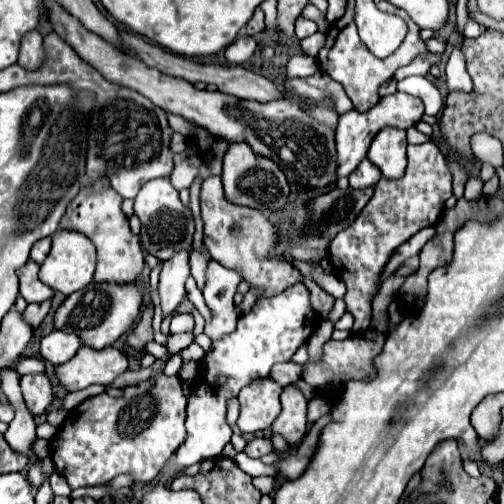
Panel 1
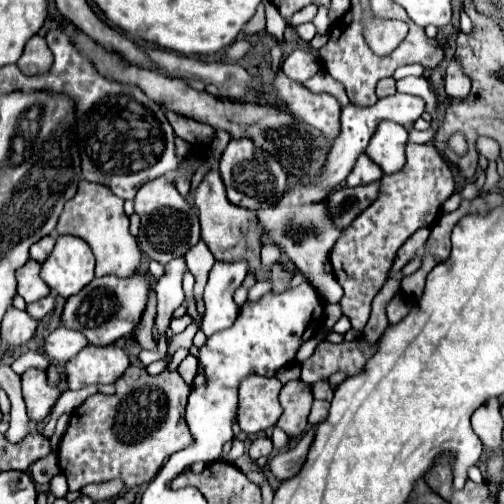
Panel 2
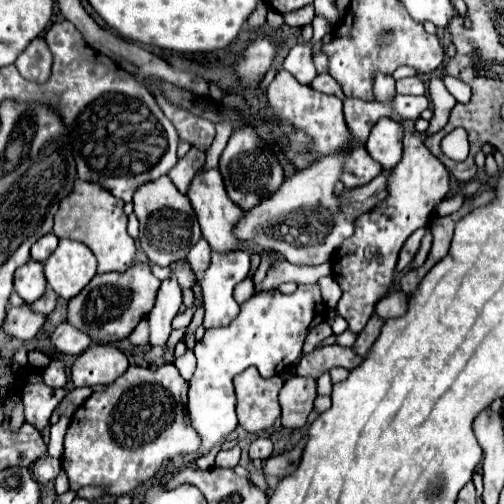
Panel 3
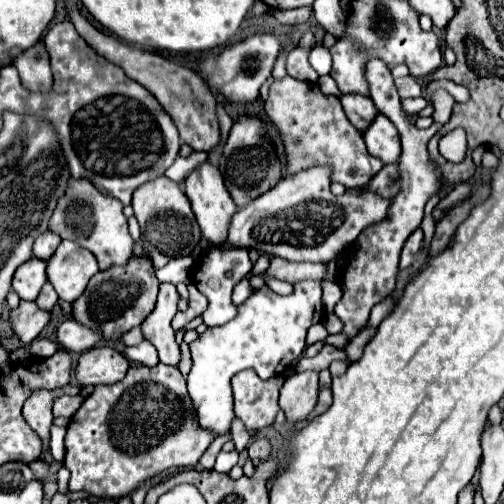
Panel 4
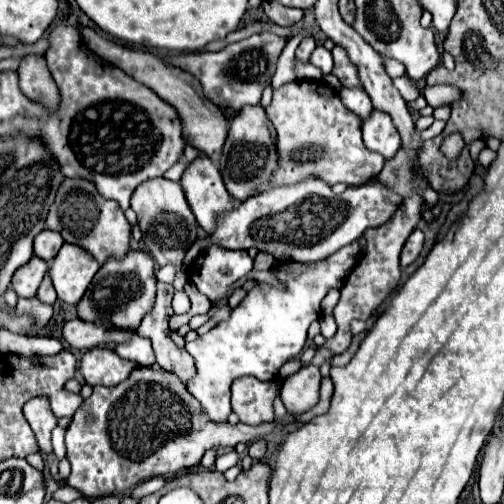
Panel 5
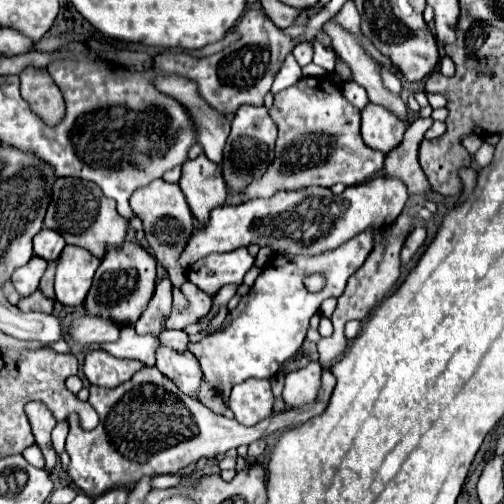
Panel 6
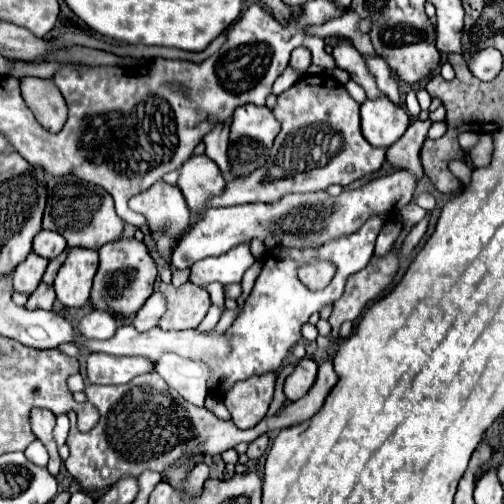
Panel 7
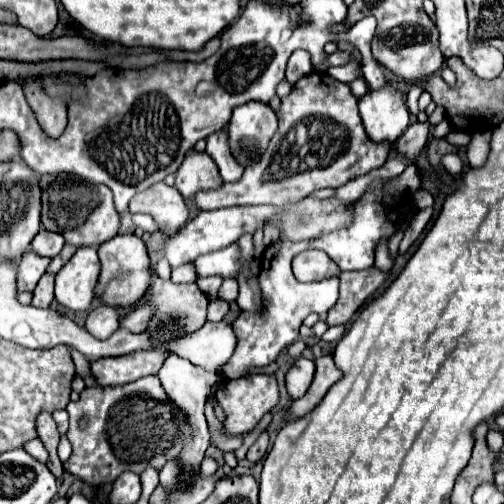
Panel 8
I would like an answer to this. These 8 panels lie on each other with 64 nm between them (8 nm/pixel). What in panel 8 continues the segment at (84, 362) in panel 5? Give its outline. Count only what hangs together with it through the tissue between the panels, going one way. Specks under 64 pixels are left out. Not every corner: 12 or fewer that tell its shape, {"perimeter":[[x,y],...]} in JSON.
{"perimeter":[[134,352],[90,362],[100,386],[158,374],[168,354]]}

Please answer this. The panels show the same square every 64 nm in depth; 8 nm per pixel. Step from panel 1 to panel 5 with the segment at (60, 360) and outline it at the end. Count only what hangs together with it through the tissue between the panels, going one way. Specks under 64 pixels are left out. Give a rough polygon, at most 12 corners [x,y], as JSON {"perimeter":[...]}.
{"perimeter":[[80,318],[64,324],[70,348],[90,350],[124,342],[130,332],[108,330]]}

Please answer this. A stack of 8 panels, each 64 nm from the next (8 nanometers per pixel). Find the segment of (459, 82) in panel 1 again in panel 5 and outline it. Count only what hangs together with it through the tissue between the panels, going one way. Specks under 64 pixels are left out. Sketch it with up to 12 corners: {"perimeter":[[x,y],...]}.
{"perimeter":[[450,84],[426,86],[424,98],[432,108],[462,98]]}

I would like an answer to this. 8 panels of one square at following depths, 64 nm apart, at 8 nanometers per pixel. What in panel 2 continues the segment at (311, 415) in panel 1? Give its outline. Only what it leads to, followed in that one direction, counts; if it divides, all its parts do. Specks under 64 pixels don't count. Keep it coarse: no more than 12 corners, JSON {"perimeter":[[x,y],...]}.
{"perimeter":[[314,400],[308,422],[322,422],[328,416],[330,402]]}

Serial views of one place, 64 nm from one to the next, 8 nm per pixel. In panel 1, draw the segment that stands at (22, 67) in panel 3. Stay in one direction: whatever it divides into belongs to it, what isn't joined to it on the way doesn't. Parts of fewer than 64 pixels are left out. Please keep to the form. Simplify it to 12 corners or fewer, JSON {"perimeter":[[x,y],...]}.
{"perimeter":[[28,32],[20,44],[18,62],[36,70],[44,62],[42,36]]}

